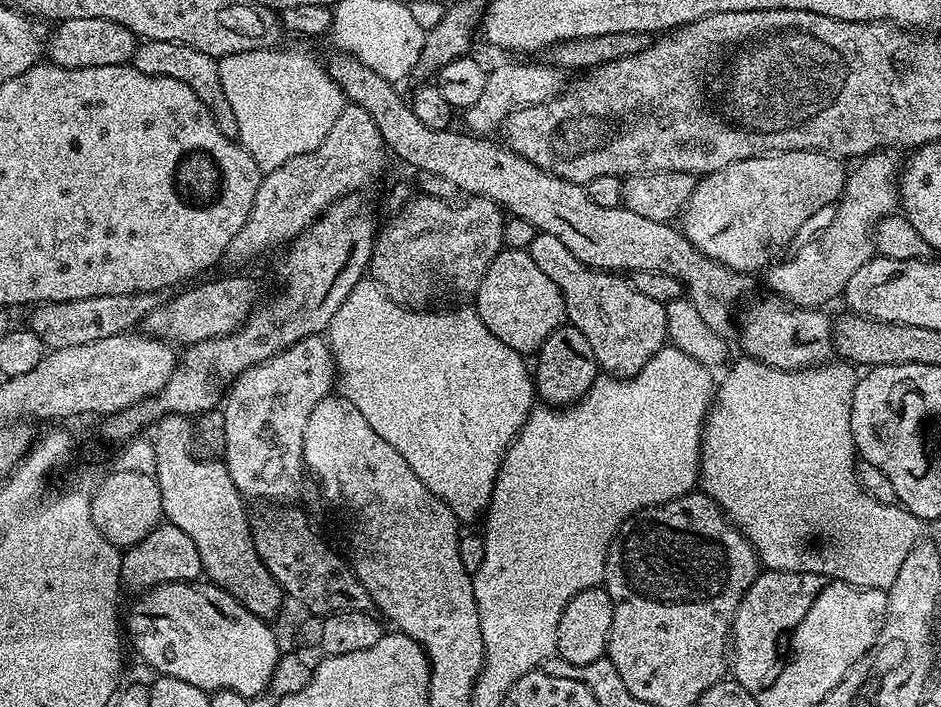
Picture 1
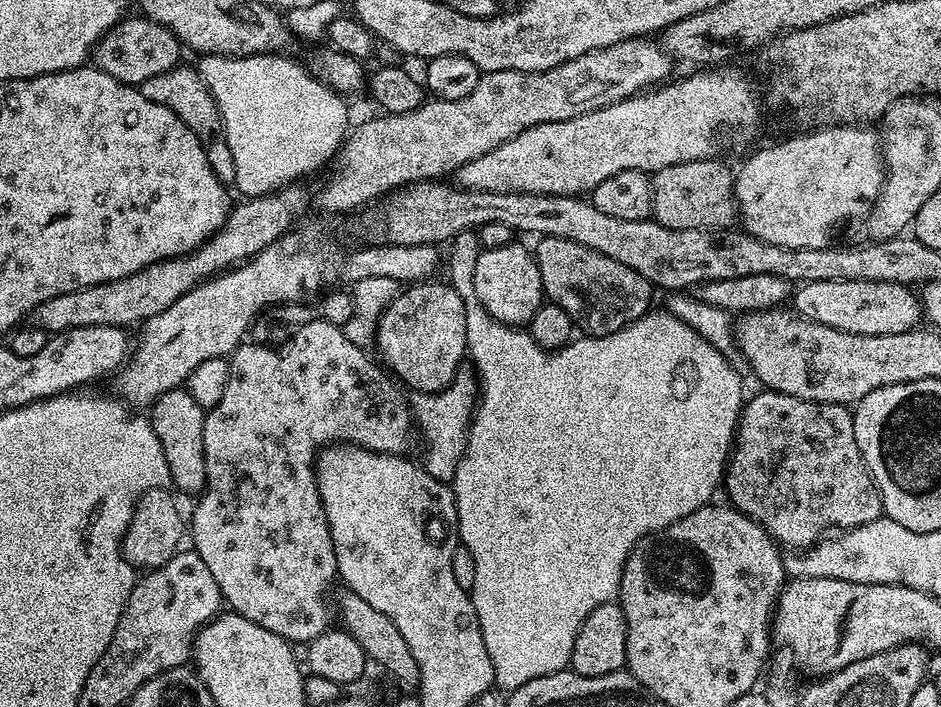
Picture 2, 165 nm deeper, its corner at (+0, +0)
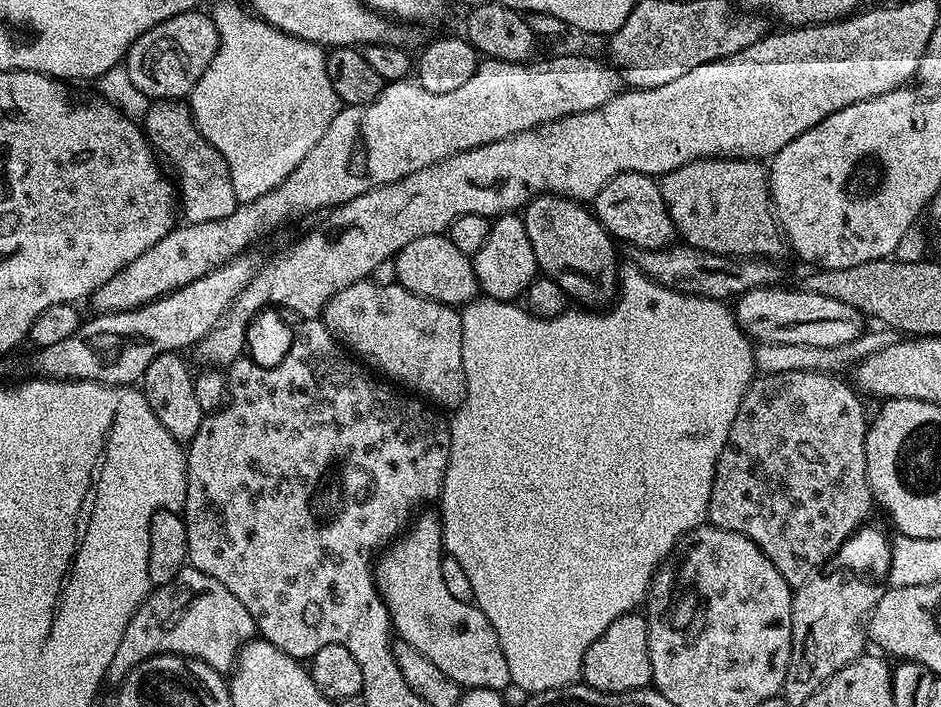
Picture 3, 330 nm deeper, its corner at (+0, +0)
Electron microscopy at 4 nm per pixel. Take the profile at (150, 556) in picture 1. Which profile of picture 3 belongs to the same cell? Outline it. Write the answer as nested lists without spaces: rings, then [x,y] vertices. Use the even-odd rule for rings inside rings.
[[[186,566],[170,582],[153,587],[140,603],[122,634],[122,642],[118,642],[106,680],[109,685],[119,686],[134,666],[151,656],[188,656],[201,660],[218,673],[228,674],[235,669],[236,657],[245,644],[256,635],[256,623],[250,618],[250,610],[246,610],[218,578],[210,578],[210,574]]]

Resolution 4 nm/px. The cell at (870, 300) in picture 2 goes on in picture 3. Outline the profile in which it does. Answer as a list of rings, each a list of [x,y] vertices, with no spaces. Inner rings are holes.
[[[784,287],[752,288],[735,301],[734,315],[745,336],[766,344],[801,343],[805,346],[836,347],[865,333],[865,317],[854,306],[837,302],[834,298],[822,298],[822,294],[799,290],[791,292]]]

